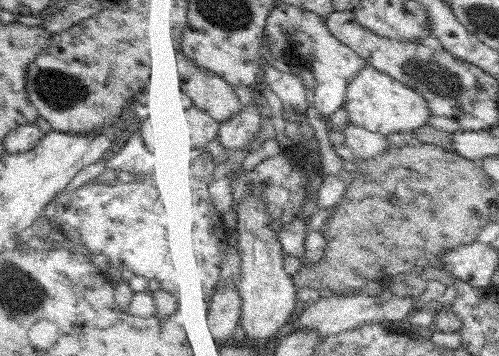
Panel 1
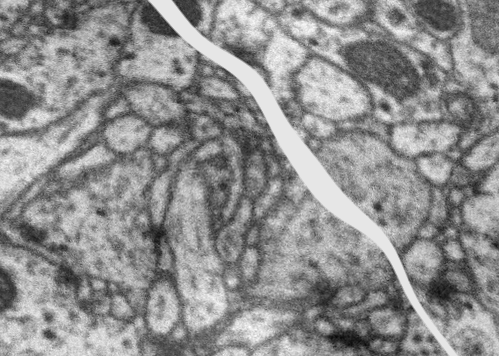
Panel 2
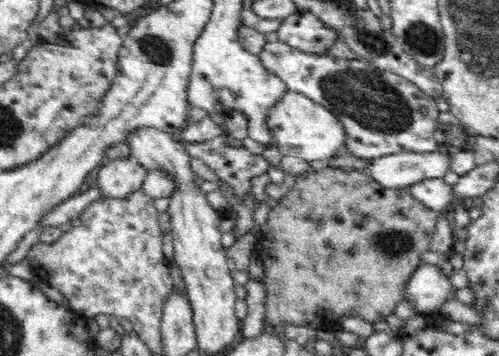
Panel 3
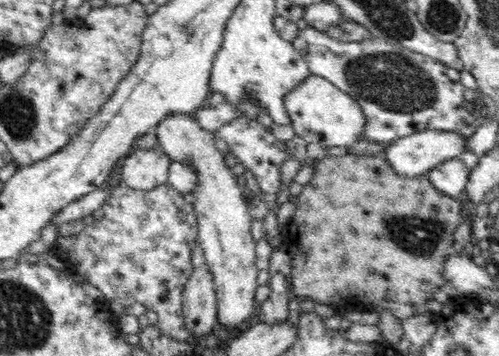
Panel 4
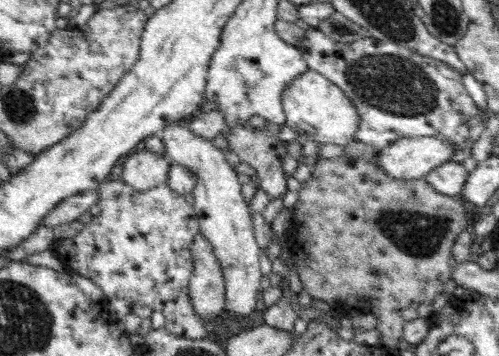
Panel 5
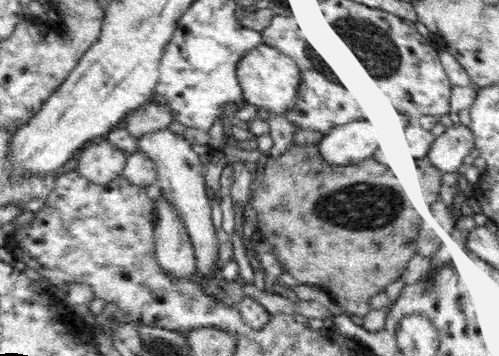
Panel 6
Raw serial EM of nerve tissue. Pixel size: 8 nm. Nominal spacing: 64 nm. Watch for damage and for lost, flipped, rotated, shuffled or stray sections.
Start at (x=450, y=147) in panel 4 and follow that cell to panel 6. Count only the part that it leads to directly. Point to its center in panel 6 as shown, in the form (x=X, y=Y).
(x=359, y=141)

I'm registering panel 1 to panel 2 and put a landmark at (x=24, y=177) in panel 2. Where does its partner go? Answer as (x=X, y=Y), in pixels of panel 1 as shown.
(x=64, y=176)

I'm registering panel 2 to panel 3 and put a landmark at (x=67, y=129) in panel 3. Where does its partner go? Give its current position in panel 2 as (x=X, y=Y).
(x=71, y=99)

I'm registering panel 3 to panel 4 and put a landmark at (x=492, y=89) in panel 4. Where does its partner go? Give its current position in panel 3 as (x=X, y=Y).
(x=469, y=118)

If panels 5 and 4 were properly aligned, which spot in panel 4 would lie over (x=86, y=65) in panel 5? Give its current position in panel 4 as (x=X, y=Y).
(x=85, y=63)

